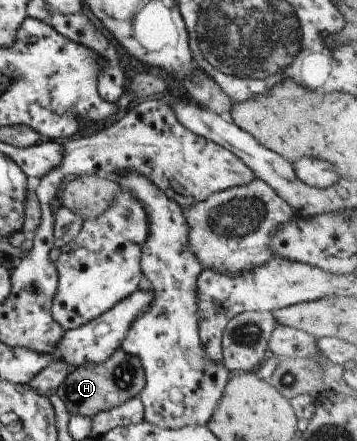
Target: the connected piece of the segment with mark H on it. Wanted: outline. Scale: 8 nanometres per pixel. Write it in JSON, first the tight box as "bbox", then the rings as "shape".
{"bbox":[56,348,145,417],"shape":[[[119,348],[101,364],[75,368],[59,386],[56,395],[71,415],[82,414],[94,417],[121,406],[130,398],[137,397],[145,381],[143,365],[139,358]]]}

